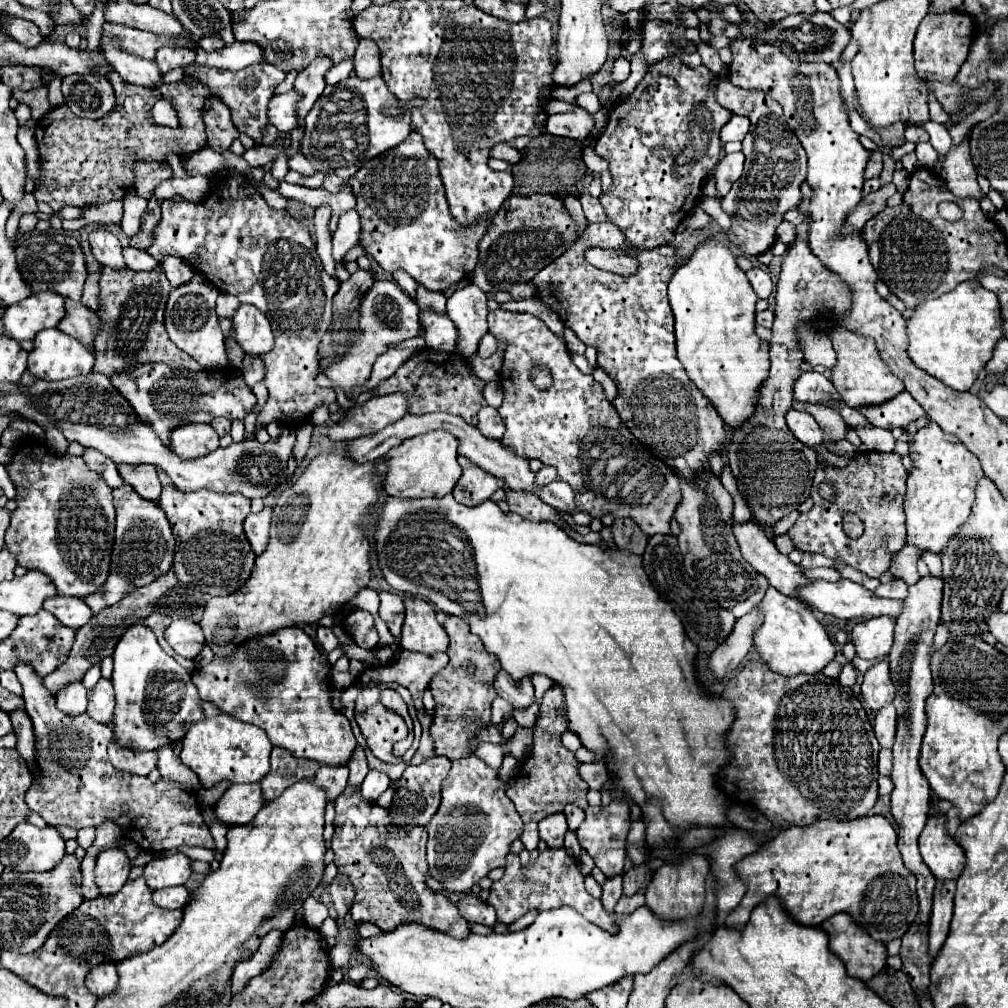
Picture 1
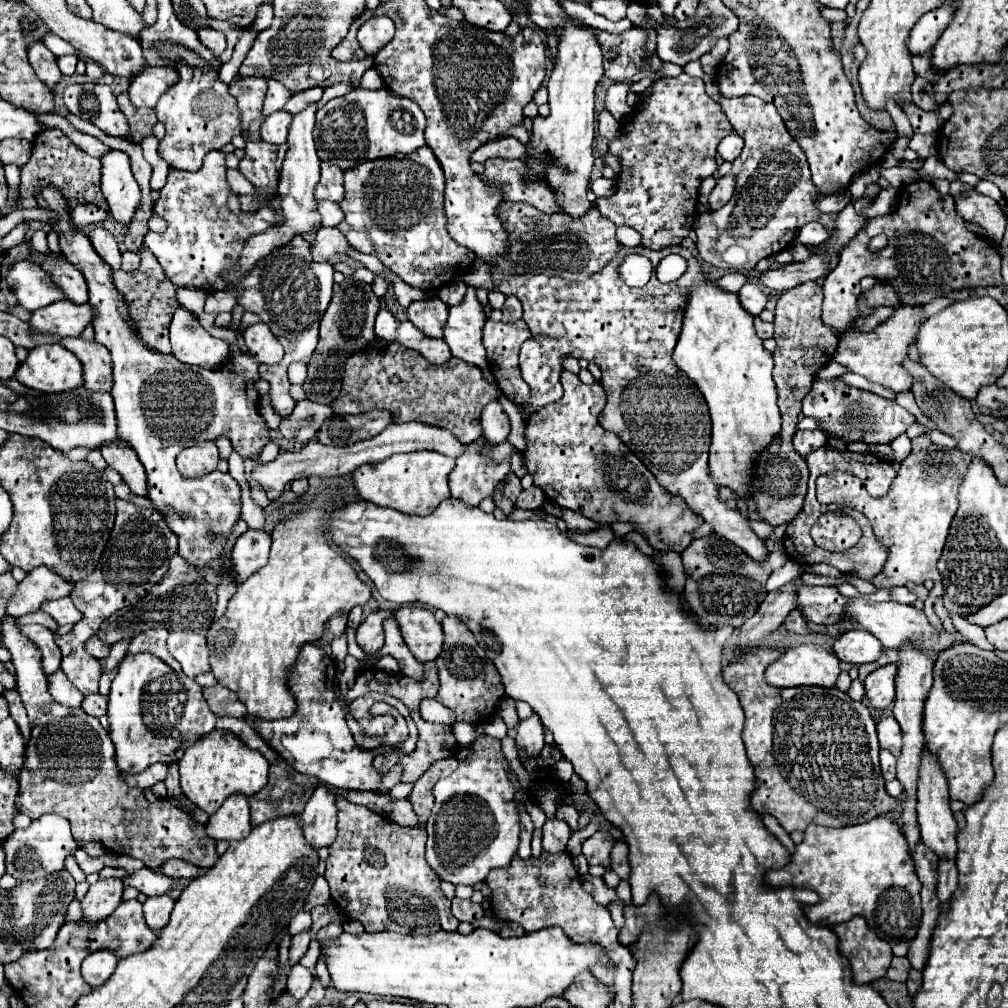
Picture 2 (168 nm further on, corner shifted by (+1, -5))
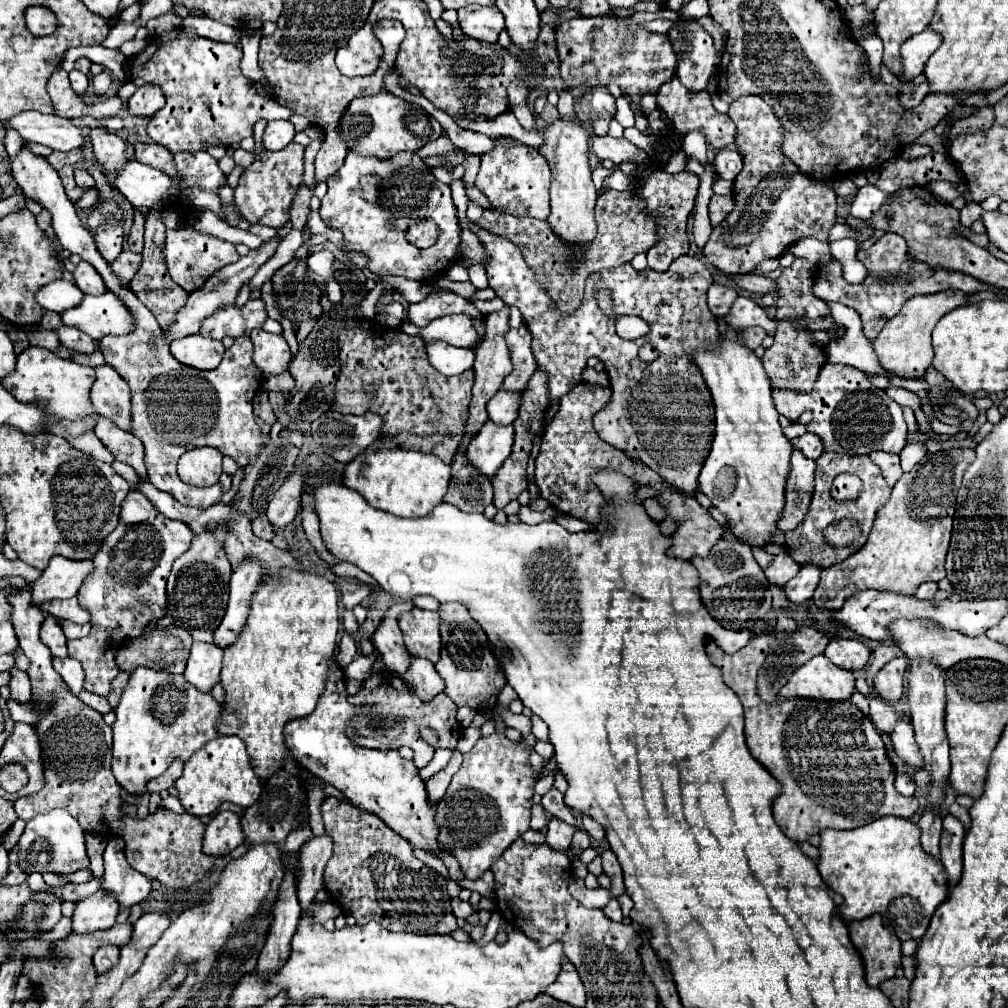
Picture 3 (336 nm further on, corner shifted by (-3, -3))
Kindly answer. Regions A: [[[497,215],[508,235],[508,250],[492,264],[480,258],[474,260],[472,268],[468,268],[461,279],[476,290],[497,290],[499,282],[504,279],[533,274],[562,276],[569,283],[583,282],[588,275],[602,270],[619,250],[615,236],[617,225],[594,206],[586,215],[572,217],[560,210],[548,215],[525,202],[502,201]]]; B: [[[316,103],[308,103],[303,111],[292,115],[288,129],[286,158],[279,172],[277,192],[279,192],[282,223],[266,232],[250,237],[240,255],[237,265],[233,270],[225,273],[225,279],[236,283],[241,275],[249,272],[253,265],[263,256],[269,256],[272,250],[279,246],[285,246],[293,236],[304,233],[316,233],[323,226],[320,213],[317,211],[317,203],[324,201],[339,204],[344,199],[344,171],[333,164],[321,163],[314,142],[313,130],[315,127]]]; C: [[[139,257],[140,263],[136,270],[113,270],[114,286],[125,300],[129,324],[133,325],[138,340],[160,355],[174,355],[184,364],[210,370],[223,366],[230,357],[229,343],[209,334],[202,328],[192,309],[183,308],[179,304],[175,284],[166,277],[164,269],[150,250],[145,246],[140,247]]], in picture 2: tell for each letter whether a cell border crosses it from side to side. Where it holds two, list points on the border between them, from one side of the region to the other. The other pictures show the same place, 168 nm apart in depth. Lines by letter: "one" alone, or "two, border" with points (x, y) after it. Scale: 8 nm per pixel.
A: one
B: two, border (321, 163), (320, 177), (314, 191), (316, 203)
C: two, border (180, 304), (173, 311), (168, 327), (171, 354)

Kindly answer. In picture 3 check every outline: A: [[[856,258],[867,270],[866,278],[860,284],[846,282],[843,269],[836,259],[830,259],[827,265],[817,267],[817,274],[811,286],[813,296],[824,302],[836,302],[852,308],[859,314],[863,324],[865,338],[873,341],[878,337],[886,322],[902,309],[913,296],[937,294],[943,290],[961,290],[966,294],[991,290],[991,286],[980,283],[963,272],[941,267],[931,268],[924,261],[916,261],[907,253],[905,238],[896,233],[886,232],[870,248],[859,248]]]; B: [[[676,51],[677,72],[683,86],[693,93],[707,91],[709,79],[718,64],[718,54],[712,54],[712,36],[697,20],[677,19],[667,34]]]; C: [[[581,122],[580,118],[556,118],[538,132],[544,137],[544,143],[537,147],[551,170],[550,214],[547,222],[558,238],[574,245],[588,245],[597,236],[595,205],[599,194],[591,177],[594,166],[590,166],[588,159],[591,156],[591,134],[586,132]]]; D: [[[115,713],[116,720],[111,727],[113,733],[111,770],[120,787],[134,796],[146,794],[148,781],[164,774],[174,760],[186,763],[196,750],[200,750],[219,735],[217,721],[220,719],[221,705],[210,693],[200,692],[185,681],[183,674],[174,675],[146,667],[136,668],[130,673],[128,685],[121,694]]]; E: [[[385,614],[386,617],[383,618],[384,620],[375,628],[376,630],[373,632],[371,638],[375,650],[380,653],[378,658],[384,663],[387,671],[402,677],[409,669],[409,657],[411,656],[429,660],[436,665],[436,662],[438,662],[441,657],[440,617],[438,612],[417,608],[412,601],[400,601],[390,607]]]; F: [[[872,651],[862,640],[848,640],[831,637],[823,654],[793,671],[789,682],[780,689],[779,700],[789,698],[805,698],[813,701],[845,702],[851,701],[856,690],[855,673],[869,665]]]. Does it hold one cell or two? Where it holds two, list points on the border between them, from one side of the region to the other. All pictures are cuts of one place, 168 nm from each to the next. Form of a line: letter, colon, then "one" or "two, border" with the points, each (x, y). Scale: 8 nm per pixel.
A: one
B: one
C: one
D: one
E: two, border (415, 607), (404, 611), (397, 618), (397, 626), (401, 632), (403, 642), (411, 655)
F: two, border (822, 654), (835, 665), (853, 672)

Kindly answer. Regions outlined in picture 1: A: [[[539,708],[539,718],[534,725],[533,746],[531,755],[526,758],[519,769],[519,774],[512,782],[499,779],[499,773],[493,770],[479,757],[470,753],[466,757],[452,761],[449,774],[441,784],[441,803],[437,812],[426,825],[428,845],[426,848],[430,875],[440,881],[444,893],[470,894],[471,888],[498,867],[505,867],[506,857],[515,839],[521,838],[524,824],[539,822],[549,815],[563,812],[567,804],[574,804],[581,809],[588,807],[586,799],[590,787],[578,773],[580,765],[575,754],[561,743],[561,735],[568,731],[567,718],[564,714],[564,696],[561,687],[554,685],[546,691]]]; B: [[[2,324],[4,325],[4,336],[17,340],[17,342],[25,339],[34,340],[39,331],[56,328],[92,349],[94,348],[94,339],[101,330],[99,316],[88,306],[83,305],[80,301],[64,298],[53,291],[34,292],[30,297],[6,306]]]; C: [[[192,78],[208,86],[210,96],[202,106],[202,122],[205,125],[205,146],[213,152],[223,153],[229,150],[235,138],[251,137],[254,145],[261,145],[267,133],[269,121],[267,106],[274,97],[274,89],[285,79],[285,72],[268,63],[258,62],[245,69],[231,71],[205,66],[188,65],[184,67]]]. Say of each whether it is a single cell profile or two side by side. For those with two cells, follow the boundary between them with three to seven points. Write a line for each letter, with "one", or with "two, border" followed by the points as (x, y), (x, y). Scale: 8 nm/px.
A: two, border (506, 783), (505, 794), (514, 805), (523, 824)
B: two, border (66, 298), (64, 301), (64, 317), (56, 327)
C: two, border (210, 96), (217, 96), (228, 107), (232, 123), (242, 135)

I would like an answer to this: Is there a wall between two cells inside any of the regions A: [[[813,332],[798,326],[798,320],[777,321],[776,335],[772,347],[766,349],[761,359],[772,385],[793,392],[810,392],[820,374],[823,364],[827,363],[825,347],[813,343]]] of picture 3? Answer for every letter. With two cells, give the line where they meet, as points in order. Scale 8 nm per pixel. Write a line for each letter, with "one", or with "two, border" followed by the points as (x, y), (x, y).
A: one

